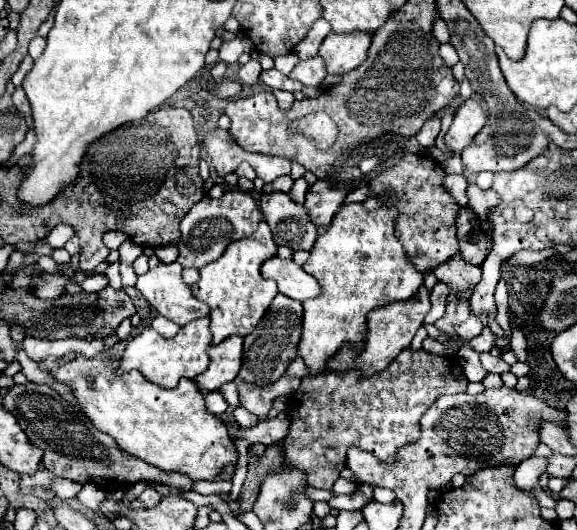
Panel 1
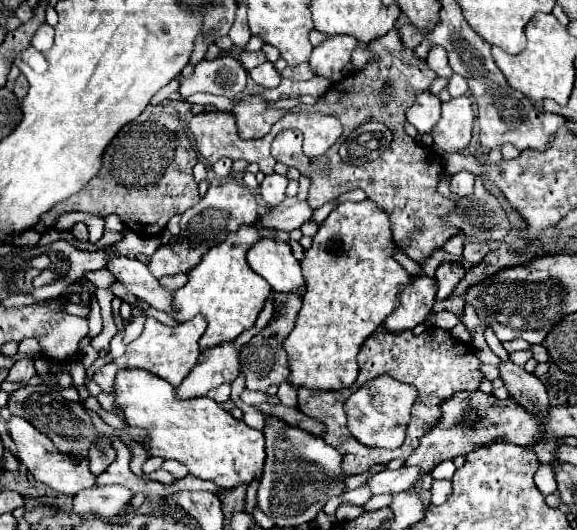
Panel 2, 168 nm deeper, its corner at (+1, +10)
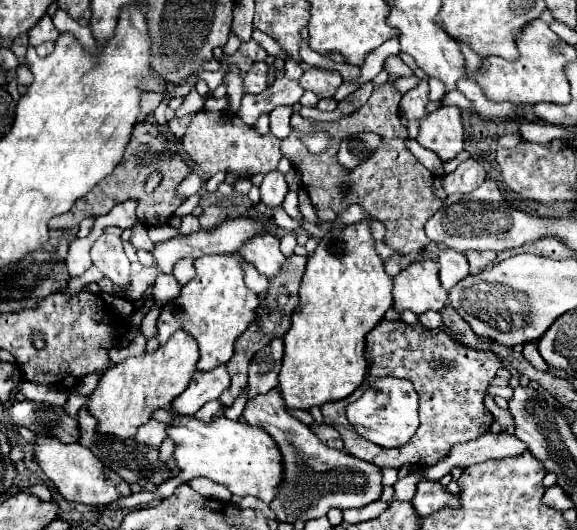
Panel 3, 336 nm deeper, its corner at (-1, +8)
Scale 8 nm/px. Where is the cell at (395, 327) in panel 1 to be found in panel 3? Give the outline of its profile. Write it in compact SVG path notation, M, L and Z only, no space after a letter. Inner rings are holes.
M418 259L394 277L394 307L396 311L410 309L416 315L438 311L448 303L448 293L438 279L436 259Z

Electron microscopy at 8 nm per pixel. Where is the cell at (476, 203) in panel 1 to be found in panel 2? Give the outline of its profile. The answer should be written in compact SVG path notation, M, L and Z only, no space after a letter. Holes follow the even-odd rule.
M460 171L450 181L450 191L458 197L468 197L474 193L474 175L468 171Z

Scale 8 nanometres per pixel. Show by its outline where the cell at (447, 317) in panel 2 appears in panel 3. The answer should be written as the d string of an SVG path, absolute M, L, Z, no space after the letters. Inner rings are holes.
M426 311L422 315L418 315L418 321L428 327L428 329L436 329L440 327L440 313L434 313L434 311Z

